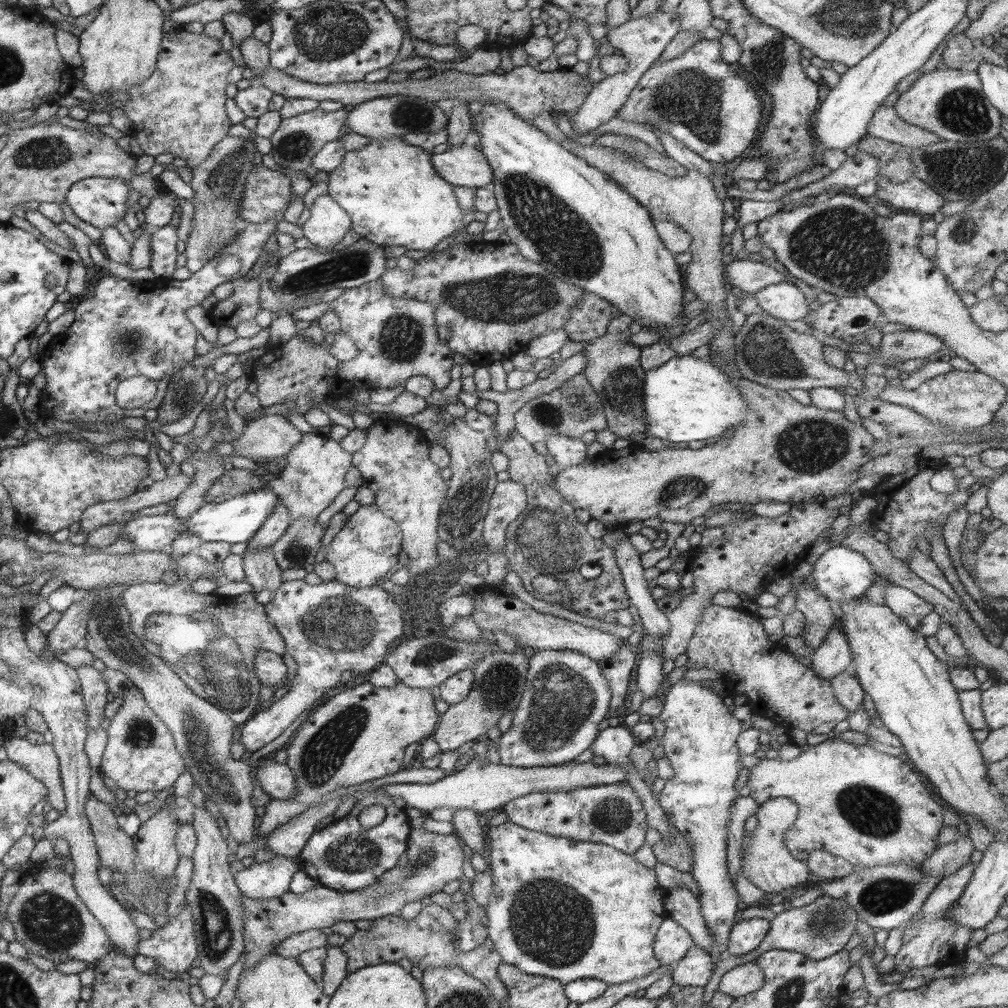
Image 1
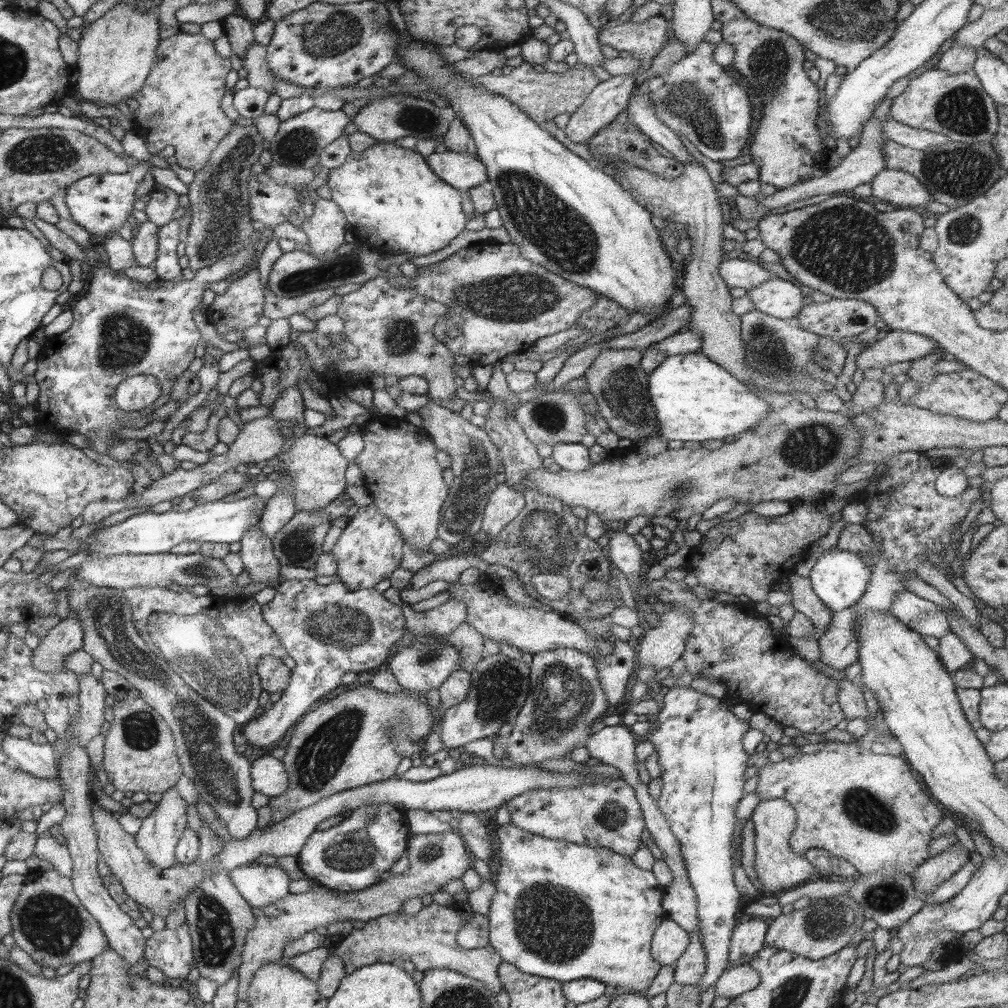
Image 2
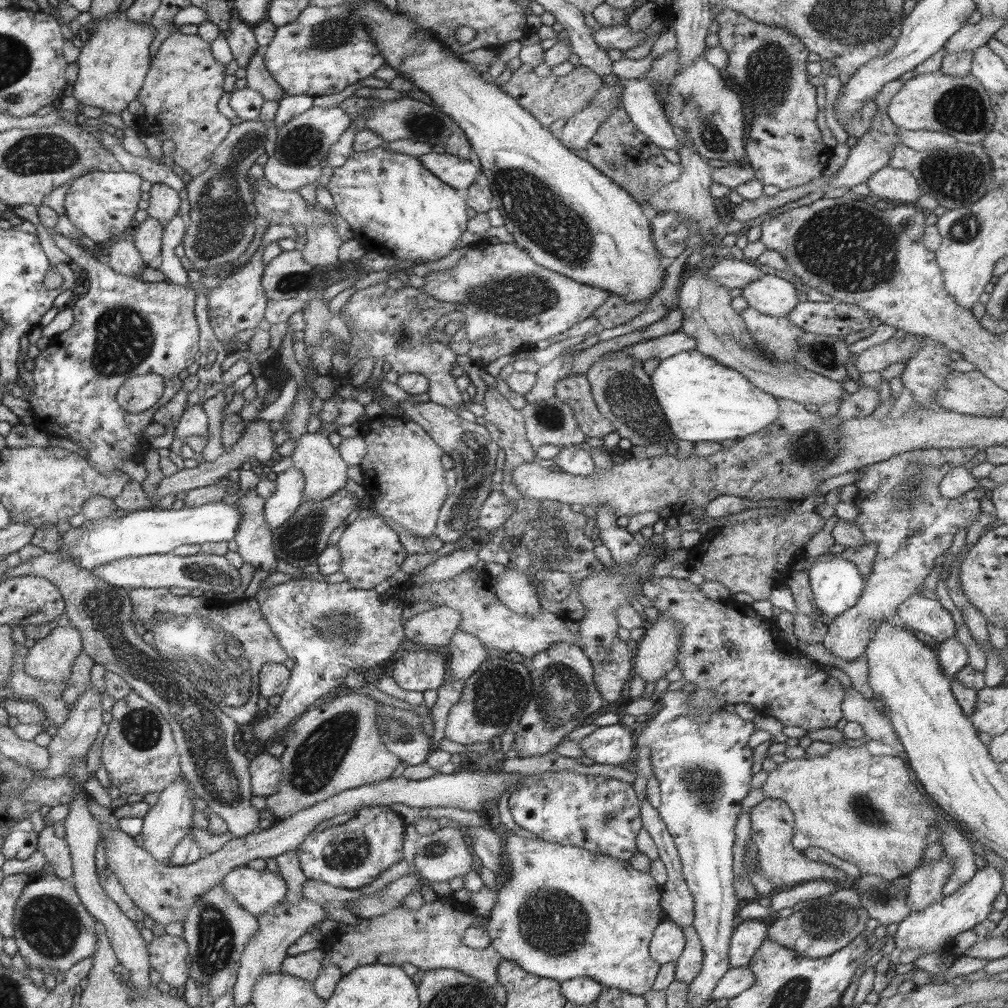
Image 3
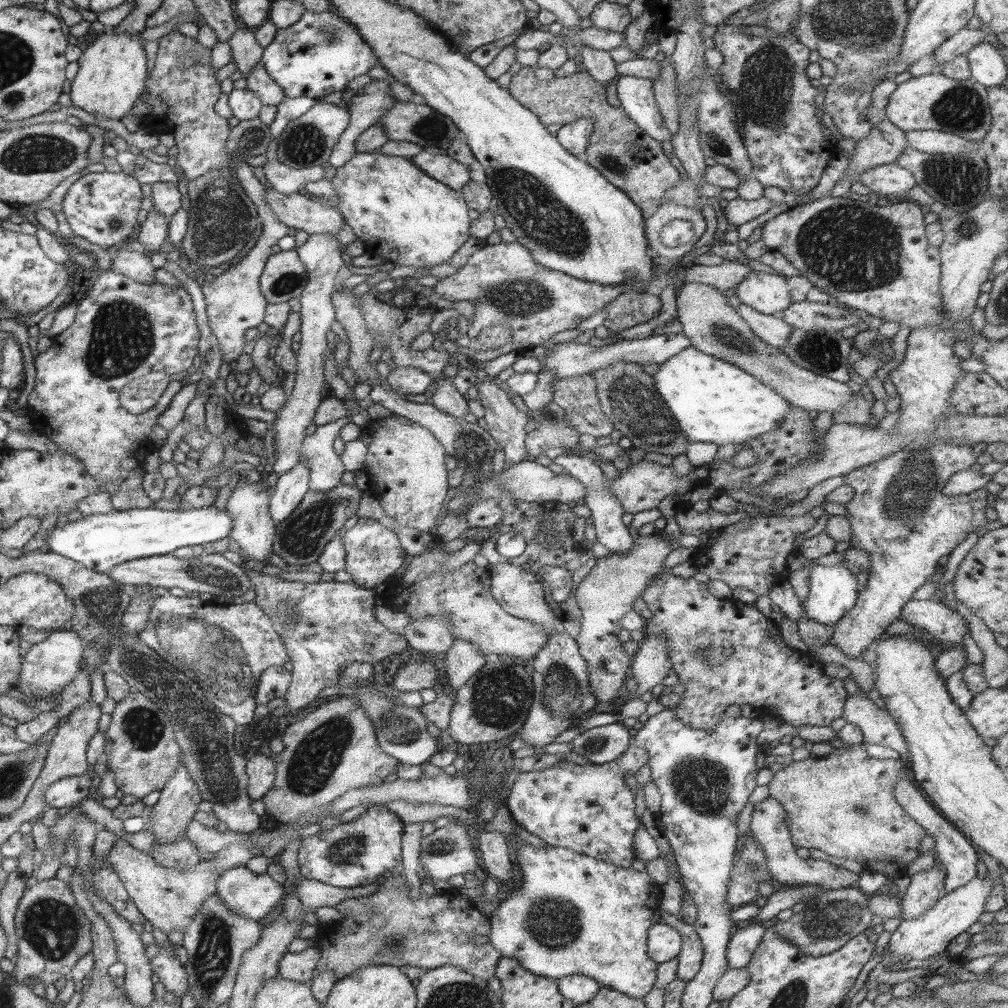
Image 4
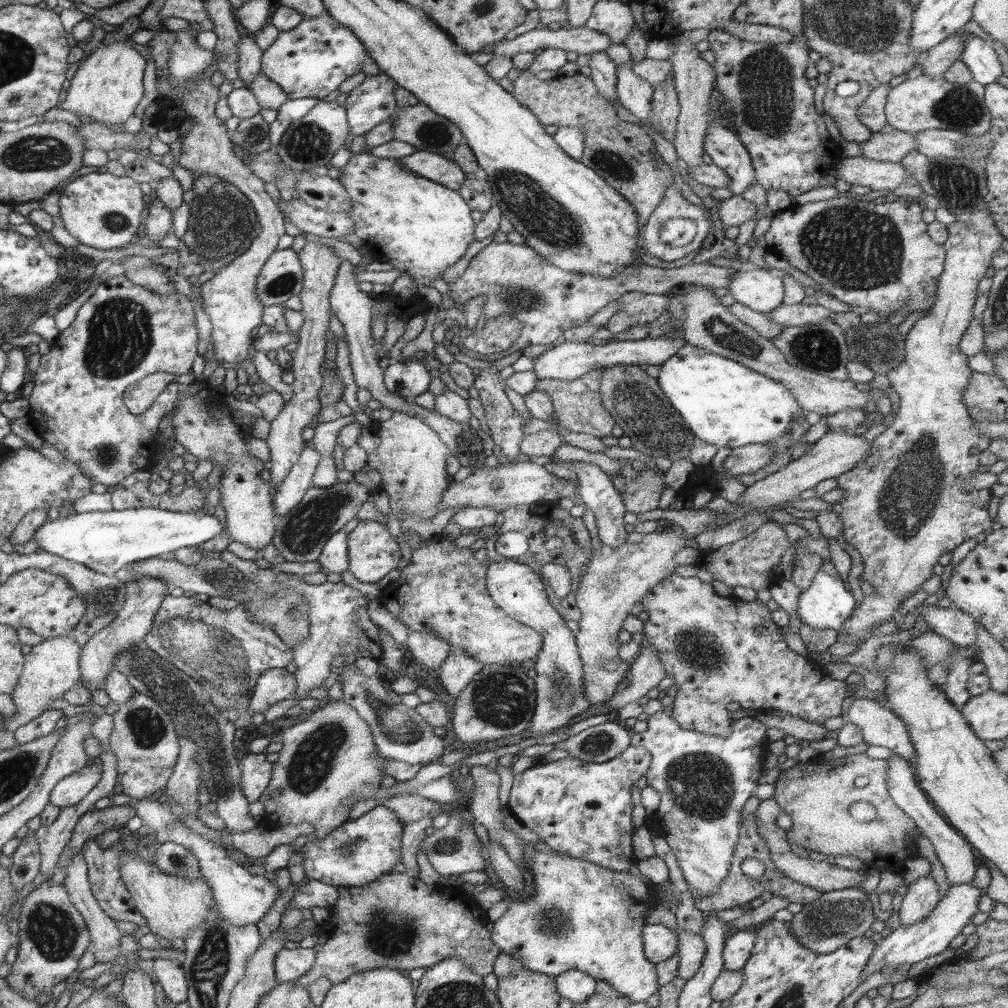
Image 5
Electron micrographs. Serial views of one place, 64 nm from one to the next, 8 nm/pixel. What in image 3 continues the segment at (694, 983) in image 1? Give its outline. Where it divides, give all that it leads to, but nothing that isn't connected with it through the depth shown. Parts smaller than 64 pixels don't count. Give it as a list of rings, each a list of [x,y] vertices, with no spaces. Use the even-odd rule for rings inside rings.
[[[685,926],[681,928],[681,932],[685,936],[685,948],[683,954],[675,960],[675,982],[683,982],[685,986],[689,986],[691,982],[695,982],[697,974],[701,972],[703,946],[693,926]]]

